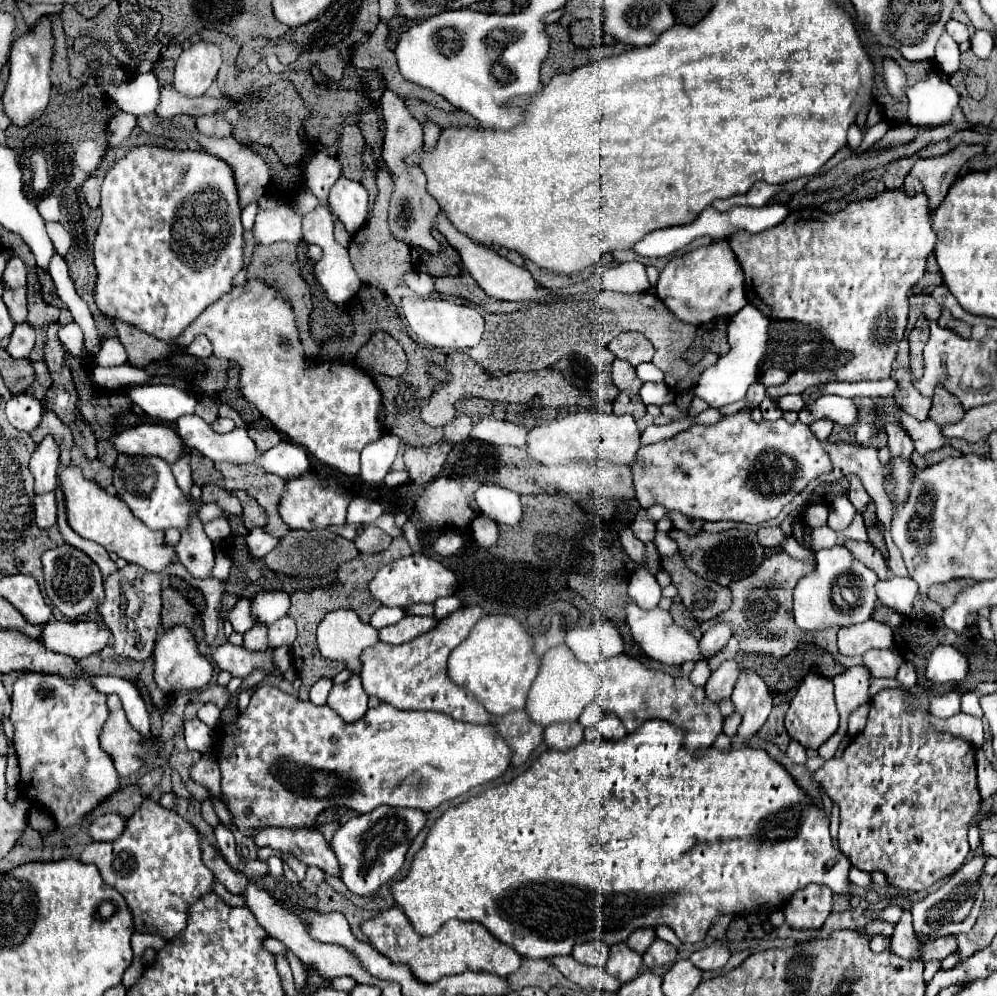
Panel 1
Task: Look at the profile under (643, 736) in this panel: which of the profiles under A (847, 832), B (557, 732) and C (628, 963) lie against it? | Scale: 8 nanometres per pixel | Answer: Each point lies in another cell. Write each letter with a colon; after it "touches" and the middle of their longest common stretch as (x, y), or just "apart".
A: touches (847, 856)
B: touches (563, 750)
C: touches (617, 943)

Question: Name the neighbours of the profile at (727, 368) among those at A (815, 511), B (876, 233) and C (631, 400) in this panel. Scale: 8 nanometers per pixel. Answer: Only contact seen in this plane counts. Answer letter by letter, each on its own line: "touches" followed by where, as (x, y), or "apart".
A: apart
B: touches (759, 310)
C: apart

